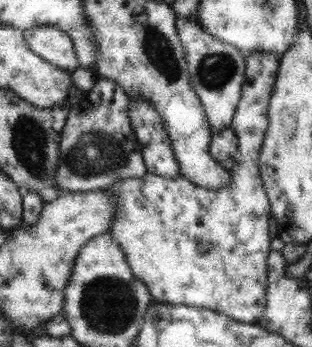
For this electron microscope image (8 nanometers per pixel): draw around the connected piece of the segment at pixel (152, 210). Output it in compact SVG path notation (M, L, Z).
M255 52L245 57L241 97L229 126L237 136L241 160L230 168L230 185L226 189L212 191L182 177L147 173L142 178L128 178L114 183L110 189L101 190L117 206L107 233L121 246L134 276L148 288L155 302L207 308L248 324L258 323L263 315L267 296L267 258L271 241L268 233L272 204L266 195L258 162L269 123L268 103L278 69L278 54Z

